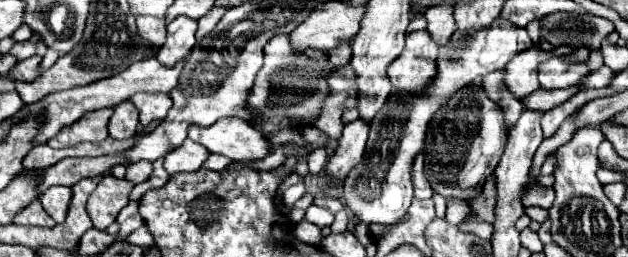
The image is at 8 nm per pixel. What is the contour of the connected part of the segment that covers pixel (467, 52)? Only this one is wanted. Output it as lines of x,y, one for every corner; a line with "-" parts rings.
502,17
496,19
492,27
486,27
482,31
472,31
470,37
472,39
464,39
460,43
448,43
440,47
438,77
428,85
424,97
406,97
406,95
398,95
400,99
390,97
388,103
372,119
364,157
360,165
356,165
350,171
350,175
342,185
344,203
352,209
358,221
368,225
378,223
384,227
392,227
398,221
402,221
414,199
410,171
412,171
414,157
420,153
424,145
424,135
430,117
444,105
444,99
448,99
462,85
468,85
474,79
484,77
486,73
504,69
504,65
516,53
526,51
526,47
534,45
526,29
514,27

